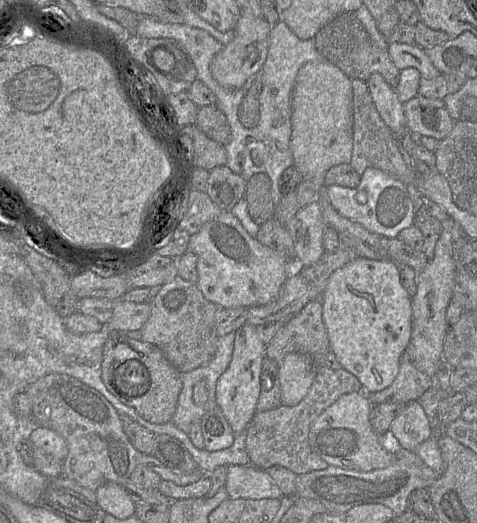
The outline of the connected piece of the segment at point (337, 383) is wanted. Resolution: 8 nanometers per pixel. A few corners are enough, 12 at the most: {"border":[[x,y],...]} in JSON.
{"border":[[316,366],[300,403],[254,415],[252,465],[297,475],[329,465],[310,427],[339,397],[364,392],[343,368]]}

